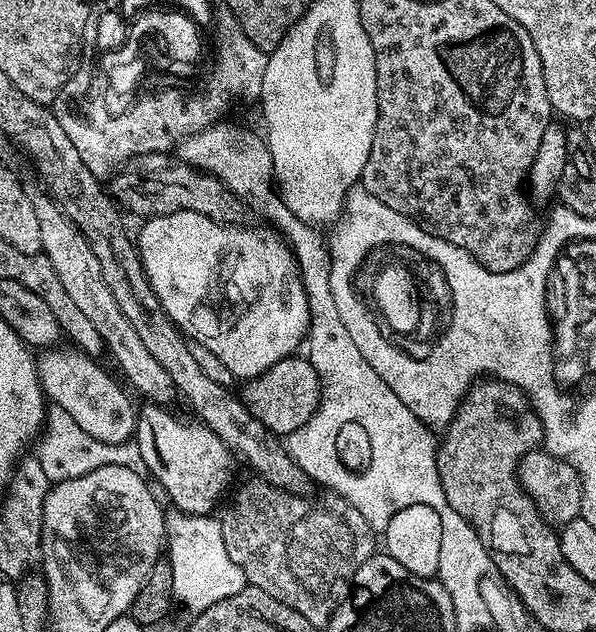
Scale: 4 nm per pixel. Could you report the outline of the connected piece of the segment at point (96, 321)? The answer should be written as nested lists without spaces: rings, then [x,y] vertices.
[[[45,192],[30,194],[30,203],[36,212],[36,220],[40,224],[40,244],[42,253],[55,269],[72,304],[92,323],[92,328],[99,332],[107,353],[112,353],[115,362],[122,370],[131,386],[140,392],[147,401],[158,405],[168,404],[176,396],[174,383],[164,371],[160,362],[153,358],[139,338],[136,330],[121,312],[112,293],[105,286],[100,275],[98,261],[84,236],[68,220],[68,216],[54,203],[53,198]]]

